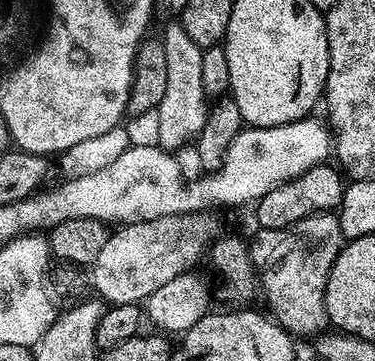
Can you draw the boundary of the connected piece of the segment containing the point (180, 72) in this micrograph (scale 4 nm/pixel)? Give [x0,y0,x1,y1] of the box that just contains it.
[157,24,208,152]

